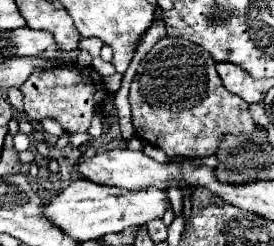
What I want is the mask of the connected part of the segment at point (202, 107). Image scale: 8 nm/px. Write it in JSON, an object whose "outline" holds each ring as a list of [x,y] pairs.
{"outline":[[[171,36],[159,40],[139,64],[139,74],[131,82],[129,104],[137,136],[145,144],[165,150],[169,158],[177,154],[211,156],[217,152],[217,140],[227,130],[235,136],[249,136],[255,128],[245,100],[225,92],[209,52],[189,40]]]}

